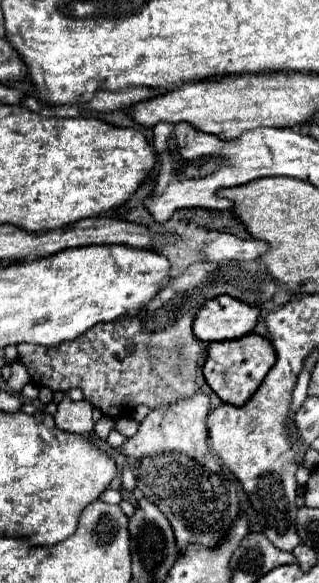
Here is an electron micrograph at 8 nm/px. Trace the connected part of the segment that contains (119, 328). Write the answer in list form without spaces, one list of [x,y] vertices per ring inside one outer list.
[[[262,261],[256,263],[194,263],[190,265],[182,275],[168,281],[168,285],[138,313],[138,317],[122,317],[122,321],[112,321],[110,325],[94,325],[94,329],[88,329],[78,341],[60,343],[52,349],[46,349],[42,345],[30,345],[20,343],[18,345],[18,361],[28,369],[28,375],[36,387],[50,387],[52,391],[70,391],[74,387],[82,389],[84,399],[88,399],[94,407],[98,407],[104,415],[112,419],[128,417],[132,409],[138,405],[146,405],[150,409],[162,409],[178,403],[180,399],[188,399],[194,395],[194,381],[196,371],[206,363],[208,355],[208,343],[200,341],[192,333],[192,321],[198,313],[198,309],[218,297],[218,295],[230,295],[240,301],[246,301],[250,305],[262,305],[270,301],[274,295],[276,281],[270,277],[266,265]]]

